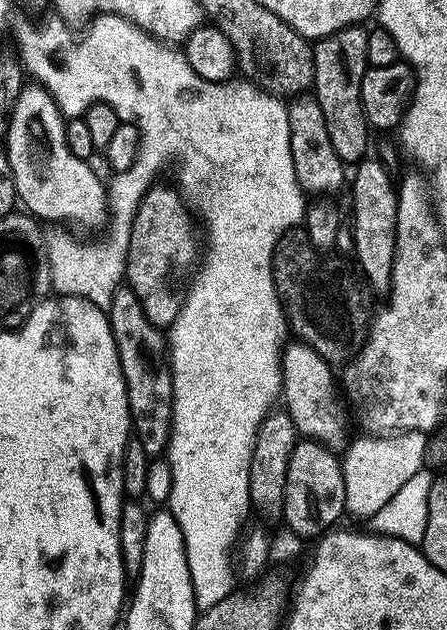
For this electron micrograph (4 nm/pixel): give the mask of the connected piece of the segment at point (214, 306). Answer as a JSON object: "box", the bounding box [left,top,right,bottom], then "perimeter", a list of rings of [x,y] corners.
{"box":[16,16,306,612],"perimeter":[[[97,16],[87,25],[84,37],[79,40],[73,29],[59,18],[51,18],[41,28],[35,28],[32,24],[24,24],[16,32],[16,44],[19,59],[26,69],[27,75],[41,88],[45,88],[50,95],[55,96],[60,111],[67,119],[81,119],[85,113],[96,104],[111,104],[118,114],[121,123],[135,124],[140,132],[140,149],[138,158],[129,172],[113,175],[110,180],[108,193],[108,207],[110,209],[110,229],[112,237],[104,240],[101,244],[79,244],[72,236],[67,236],[67,231],[56,230],[56,233],[47,237],[48,257],[52,267],[52,286],[59,295],[77,296],[83,300],[89,300],[101,306],[111,305],[114,294],[122,287],[126,280],[128,271],[128,247],[132,241],[132,227],[136,221],[136,215],[140,209],[140,203],[144,196],[157,183],[160,172],[167,170],[171,164],[180,167],[179,189],[185,194],[187,201],[200,210],[204,218],[204,224],[208,227],[208,257],[204,260],[204,269],[195,273],[196,281],[192,289],[187,289],[184,296],[184,305],[180,308],[178,318],[170,329],[170,367],[172,369],[172,436],[168,439],[168,450],[166,459],[172,467],[173,490],[170,499],[170,510],[182,526],[182,538],[186,538],[186,558],[190,562],[190,574],[194,578],[194,594],[196,595],[196,607],[200,612],[208,612],[218,602],[226,602],[226,598],[232,595],[234,585],[232,579],[237,579],[238,572],[234,567],[234,553],[242,540],[245,531],[244,519],[252,508],[250,498],[250,462],[254,454],[254,446],[258,438],[258,430],[262,422],[267,418],[269,412],[277,407],[284,390],[284,369],[282,367],[282,349],[285,347],[284,332],[286,336],[286,321],[284,319],[284,308],[280,305],[280,296],[276,293],[276,283],[272,277],[272,259],[278,242],[292,228],[299,228],[305,223],[306,193],[300,189],[300,183],[294,170],[294,154],[290,154],[290,118],[288,117],[288,104],[282,102],[281,97],[273,96],[271,92],[256,87],[255,84],[244,78],[233,78],[226,84],[215,84],[206,82],[206,78],[198,78],[190,66],[190,62],[184,56],[183,51],[169,46],[159,40],[155,40],[148,33],[143,32],[138,26],[134,26],[129,20],[121,16]]]}

